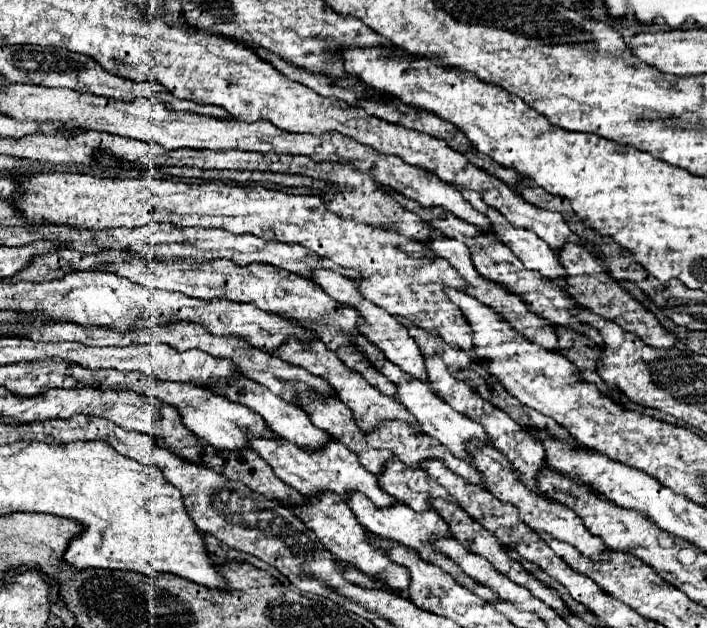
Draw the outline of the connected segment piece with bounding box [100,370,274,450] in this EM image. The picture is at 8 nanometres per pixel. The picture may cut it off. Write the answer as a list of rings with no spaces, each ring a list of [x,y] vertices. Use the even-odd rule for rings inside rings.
[[[110,370],[102,378],[104,380],[100,382],[100,390],[130,390],[130,392],[136,392],[140,396],[162,400],[164,404],[176,408],[180,418],[182,418],[182,424],[188,426],[188,430],[192,430],[200,440],[206,440],[208,444],[212,444],[216,448],[222,448],[222,450],[248,448],[246,432],[262,434],[266,438],[274,436],[274,432],[268,430],[268,426],[264,426],[264,420],[258,414],[252,414],[252,410],[248,410],[246,406],[240,406],[236,402],[228,402],[224,396],[216,396],[206,388],[200,388],[200,386],[194,386],[194,384],[158,380],[158,378],[140,374],[140,372],[124,374],[124,372]]]

